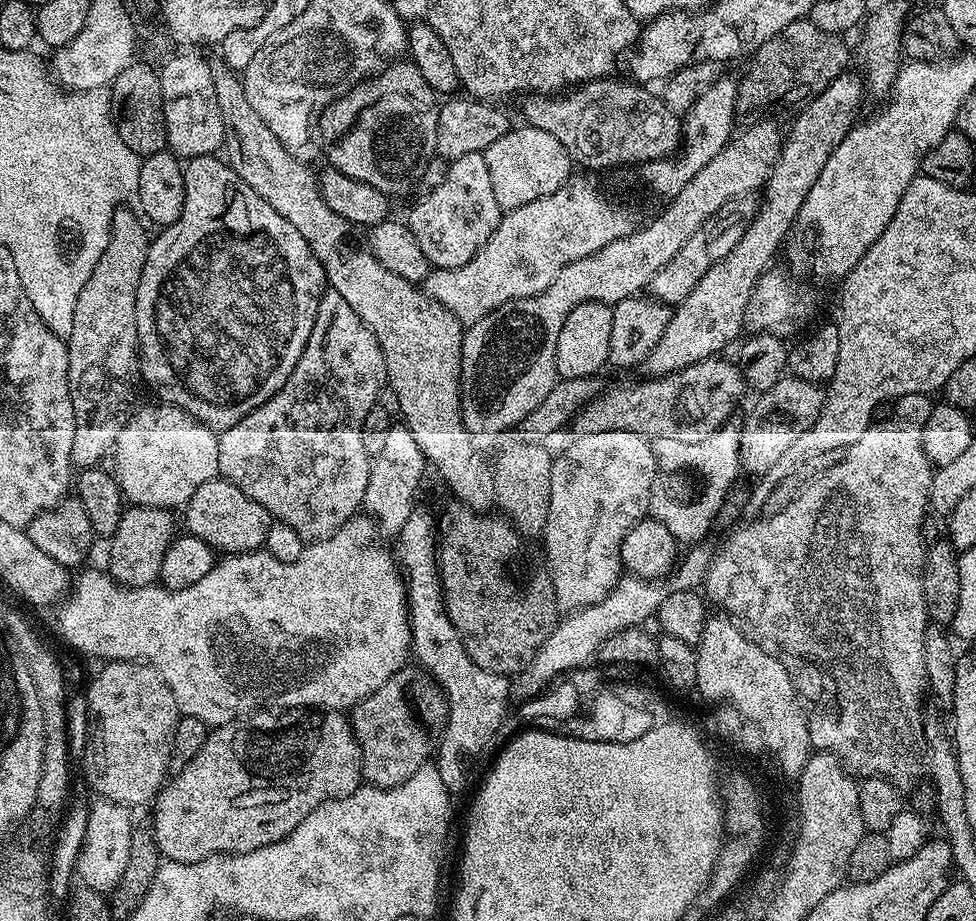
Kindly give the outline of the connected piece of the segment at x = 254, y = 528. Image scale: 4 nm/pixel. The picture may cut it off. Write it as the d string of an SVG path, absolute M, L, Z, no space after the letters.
M217 478L198 486L198 490L194 490L194 494L188 499L183 512L184 520L182 516L182 524L183 527L184 524L188 527L185 528L187 535L197 536L199 540L206 542L220 554L254 552L263 549L266 542L266 534L270 534L270 526L274 522L272 515L265 508L258 506L258 502L246 498L246 494L242 494L242 490L238 490L238 486L234 486L229 480L223 478Z

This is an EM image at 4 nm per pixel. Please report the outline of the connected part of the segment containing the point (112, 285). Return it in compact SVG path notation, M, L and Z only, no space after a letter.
M121 206L117 208L112 219L112 233L108 239L106 250L102 250L102 258L98 258L98 266L86 278L86 286L82 286L82 294L78 294L78 302L74 305L74 322L70 334L66 338L68 345L68 385L70 386L70 402L74 402L74 446L70 446L70 458L73 469L95 468L101 463L104 455L111 453L116 446L116 439L122 430L122 426L130 419L134 409L137 407L136 401L136 380L141 379L140 358L138 355L138 330L136 329L136 295L138 294L138 282L142 278L142 266L146 266L146 254L150 243L150 232L145 221L141 219L135 211L131 212L131 207Z

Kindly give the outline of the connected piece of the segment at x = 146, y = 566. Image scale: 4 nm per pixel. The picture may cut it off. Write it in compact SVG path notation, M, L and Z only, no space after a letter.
M128 506L118 522L118 530L110 537L106 571L113 580L125 588L146 588L157 583L162 568L162 558L177 535L178 520L166 508Z

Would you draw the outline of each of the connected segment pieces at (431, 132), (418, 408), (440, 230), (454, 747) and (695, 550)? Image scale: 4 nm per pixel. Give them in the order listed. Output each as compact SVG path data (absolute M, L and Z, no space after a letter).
M393 62L379 76L365 79L325 107L320 115L318 129L323 155L325 152L328 155L327 163L342 174L358 182L366 182L374 186L374 190L395 198L410 191L415 180L416 183L423 181L424 169L436 156L439 113L438 93L426 86L426 78L418 74L416 65L411 62Z
M219 58L209 59L208 66L210 78L214 78L214 94L218 94L218 114L222 114L222 152L226 162L236 171L238 178L242 178L246 188L254 190L254 194L270 202L270 206L274 206L274 210L278 210L278 214L282 214L282 218L286 218L286 222L290 222L290 226L294 226L298 234L306 238L314 258L318 258L322 266L327 287L342 294L342 298L350 302L350 310L354 310L354 314L358 314L360 321L371 330L372 336L378 338L378 346L382 346L386 362L387 387L392 388L398 397L399 419L412 432L414 442L418 442L425 461L431 467L432 464L436 467L437 474L448 483L449 490L456 495L453 497L459 503L467 504L475 512L491 513L496 504L492 464L480 457L480 452L476 449L477 437L469 432L464 424L464 415L460 413L460 359L465 325L454 318L454 314L446 310L446 306L427 296L417 285L386 270L386 266L379 264L371 251L359 252L358 249L344 244L350 225L347 220L334 214L330 206L326 206L320 193L317 173L312 173L308 169L311 167L305 161L294 158L294 154L286 151L282 142L274 138L274 130L270 130L270 126L266 126L266 122L258 118L254 106L250 106L250 98L246 98L244 85L237 73Z
M482 152L462 154L462 158L451 161L448 165L446 178L436 188L431 189L412 208L412 213L406 216L406 223L411 228L414 238L418 238L418 246L422 246L422 254L426 254L432 268L457 268L466 266L474 254L494 234L500 225L502 209L498 206L498 198L494 198L494 186L490 186L490 170L486 170L486 158Z
M414 510L410 518L406 518L406 526L402 526L398 537L398 564L408 589L408 623L412 625L410 652L414 660L416 656L415 663L443 688L444 697L448 700L448 720L445 721L434 748L434 766L449 785L457 784L464 788L472 776L472 761L491 742L492 735L499 730L500 723L504 720L510 680L507 676L482 670L466 654L460 635L444 611L444 592L440 589L438 567L438 532L434 527L434 516L420 511Z
M692 546L687 549L688 552L679 557L674 571L667 577L668 586L664 585L663 579L642 580L638 576L631 574L621 575L620 581L608 591L606 596L588 604L585 608L577 608L569 611L568 616L559 621L556 627L552 629L551 634L542 642L538 654L528 663L526 677L532 684L547 685L555 672L564 672L560 674L572 674L575 668L580 668L589 659L595 657L598 646L610 638L610 634L618 634L618 630L626 630L643 625L644 620L651 621L656 615L658 606L668 596L669 592L691 592L699 589L704 582L704 576L708 572L710 563L710 552L700 548L704 546Z

